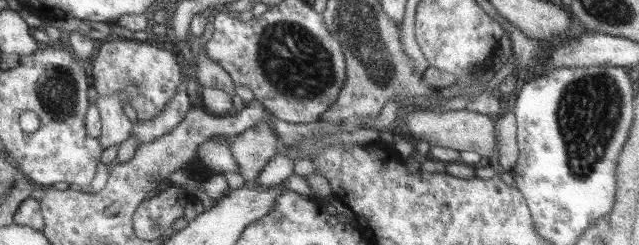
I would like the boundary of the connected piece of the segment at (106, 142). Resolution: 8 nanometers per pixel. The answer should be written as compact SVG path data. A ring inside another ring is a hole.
M98 95L93 100L101 113L101 135L98 137L101 144L108 148L126 141L133 133L135 123L132 123L122 110L122 105L127 103L125 97Z

